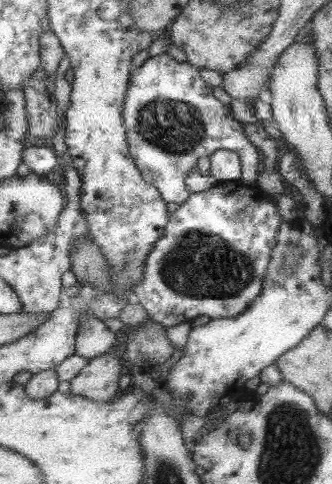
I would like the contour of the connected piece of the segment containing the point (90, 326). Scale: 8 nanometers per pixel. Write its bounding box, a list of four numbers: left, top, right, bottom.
[76,315,116,359]

